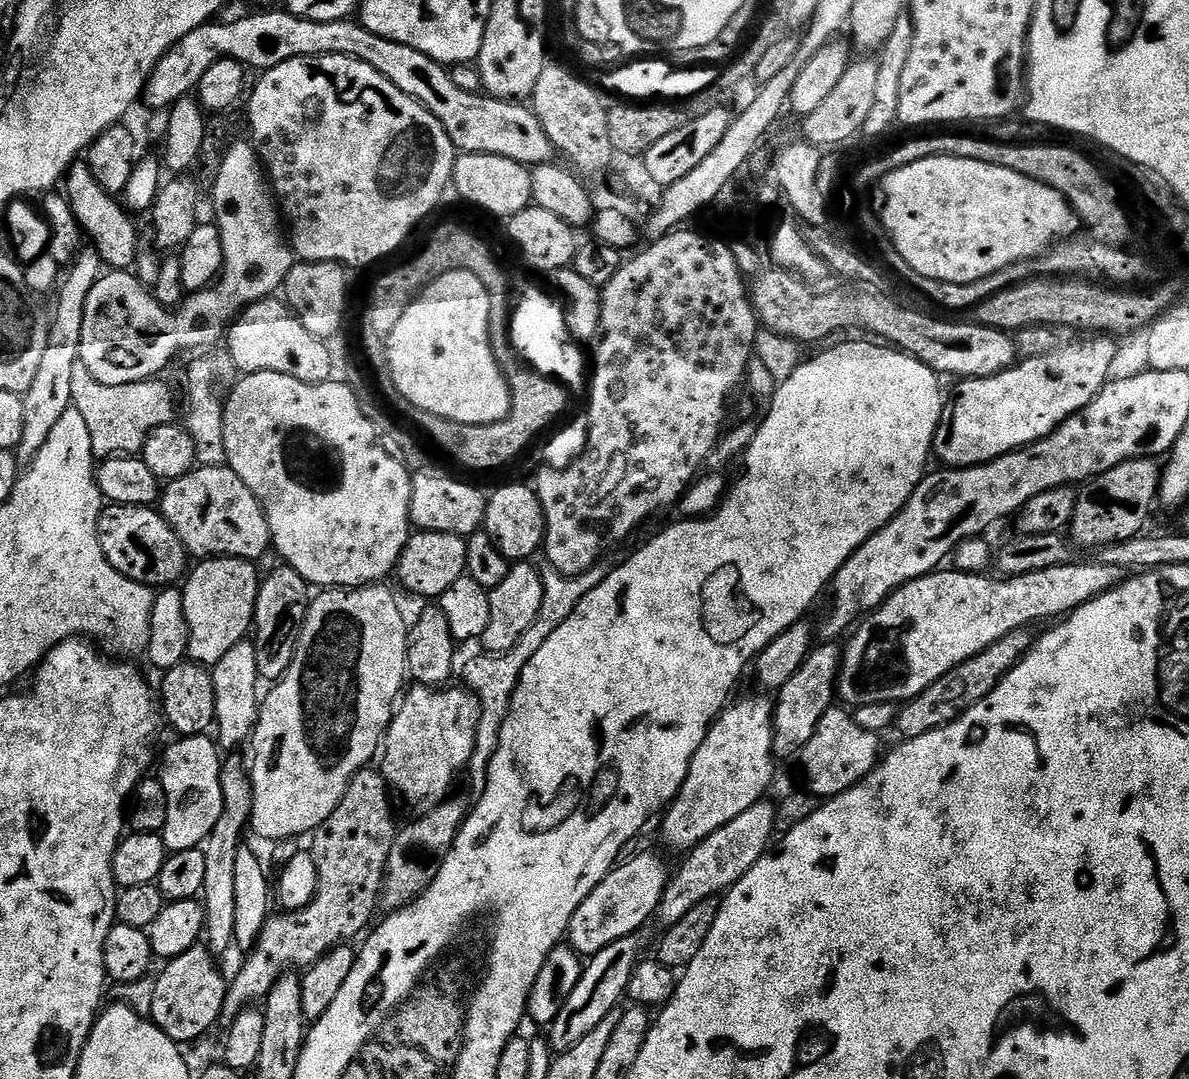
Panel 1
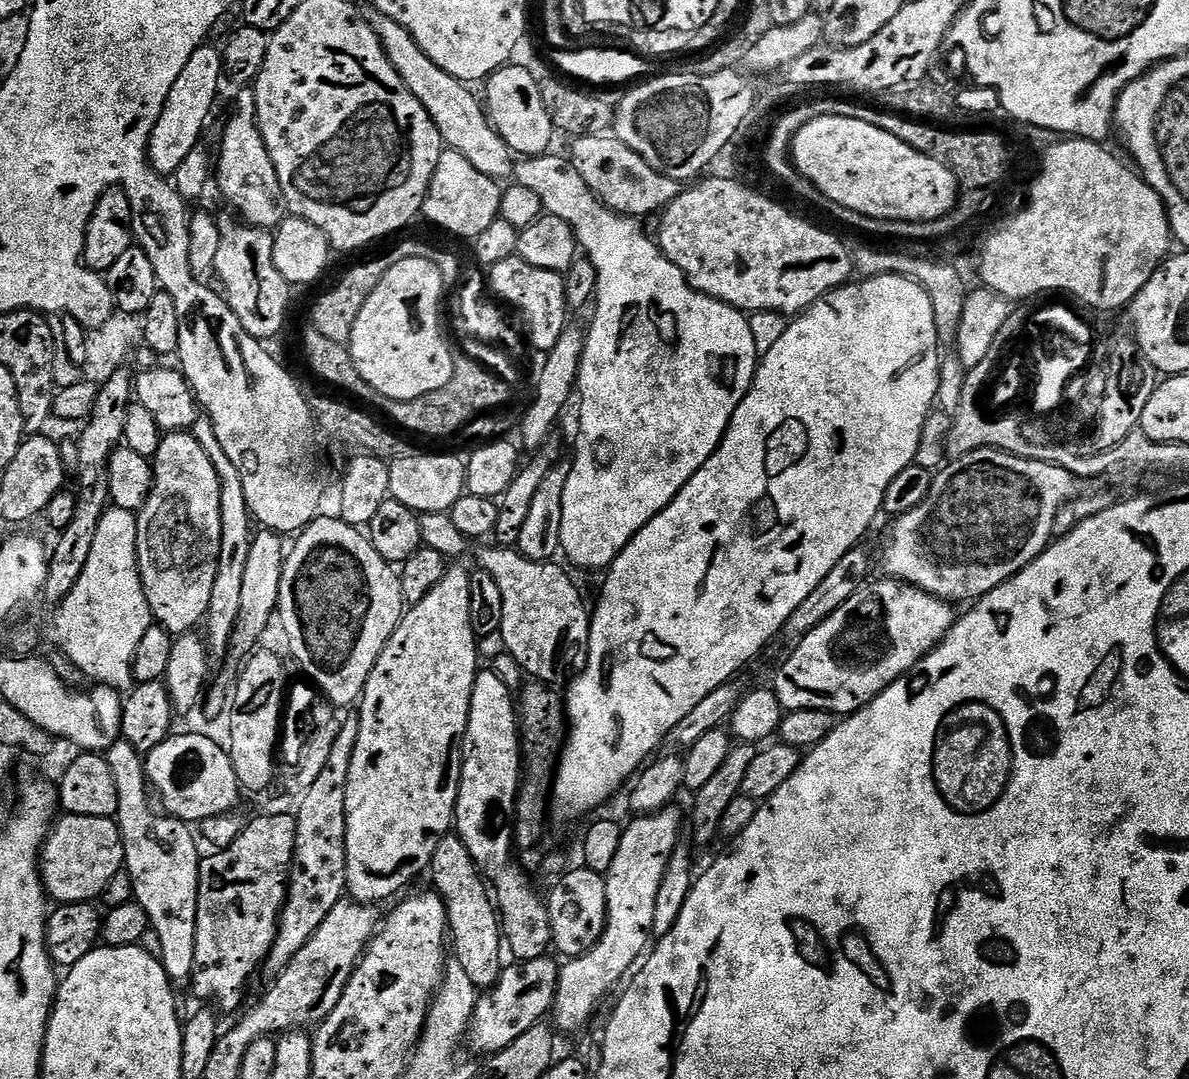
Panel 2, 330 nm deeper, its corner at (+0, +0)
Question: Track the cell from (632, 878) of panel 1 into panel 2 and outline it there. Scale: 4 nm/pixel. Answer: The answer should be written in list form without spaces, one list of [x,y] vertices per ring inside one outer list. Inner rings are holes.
[[[551,955],[539,956],[536,960],[512,962],[503,969],[501,976],[490,990],[477,999],[472,1023],[468,1028],[467,1043],[472,1043],[476,1052],[495,1054],[510,1042],[522,1038],[526,1030],[541,1023],[544,1015],[553,1011],[556,1003],[556,987],[560,984],[560,968],[551,960]]]

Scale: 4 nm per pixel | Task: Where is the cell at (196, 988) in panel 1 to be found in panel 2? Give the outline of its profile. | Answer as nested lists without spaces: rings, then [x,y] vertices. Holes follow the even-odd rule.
[[[280,812],[277,816],[260,816],[257,820],[249,819],[245,823],[242,834],[234,838],[230,846],[213,851],[213,856],[205,855],[200,861],[200,881],[198,882],[198,934],[194,938],[194,989],[202,999],[208,1000],[211,996],[217,996],[219,1007],[225,1013],[236,1014],[245,1007],[244,987],[248,979],[256,972],[256,967],[265,963],[268,951],[272,949],[272,943],[276,941],[276,926],[280,922],[280,911],[284,909],[284,899],[288,897],[288,874],[292,870],[292,859],[294,858],[294,846],[296,845],[296,818],[295,815]]]

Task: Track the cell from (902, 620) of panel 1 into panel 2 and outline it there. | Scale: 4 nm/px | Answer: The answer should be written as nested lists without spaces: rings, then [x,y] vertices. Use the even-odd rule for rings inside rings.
[[[891,578],[873,579],[857,588],[830,618],[826,618],[810,634],[806,634],[793,648],[788,661],[776,672],[774,691],[780,705],[788,712],[796,712],[799,708],[821,708],[843,718],[865,708],[875,696],[886,686],[890,686],[904,676],[921,660],[927,652],[932,651],[943,640],[944,635],[956,623],[957,613],[952,613],[953,605],[947,600],[940,600],[906,584],[902,580]]]

